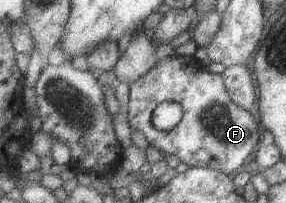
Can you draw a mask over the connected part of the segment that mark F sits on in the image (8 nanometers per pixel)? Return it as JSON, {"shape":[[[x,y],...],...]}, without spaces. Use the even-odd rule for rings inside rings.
{"shape":[[[193,56],[167,57],[161,61],[143,79],[135,81],[130,86],[129,103],[127,105],[128,120],[132,130],[144,132],[150,145],[168,155],[177,156],[189,168],[212,168],[222,173],[235,175],[246,169],[247,162],[261,135],[259,125],[251,111],[237,105],[231,98],[230,91],[221,74],[211,73]],[[165,101],[177,101],[183,107],[183,120],[170,131],[162,131],[154,125],[154,113]]]}

